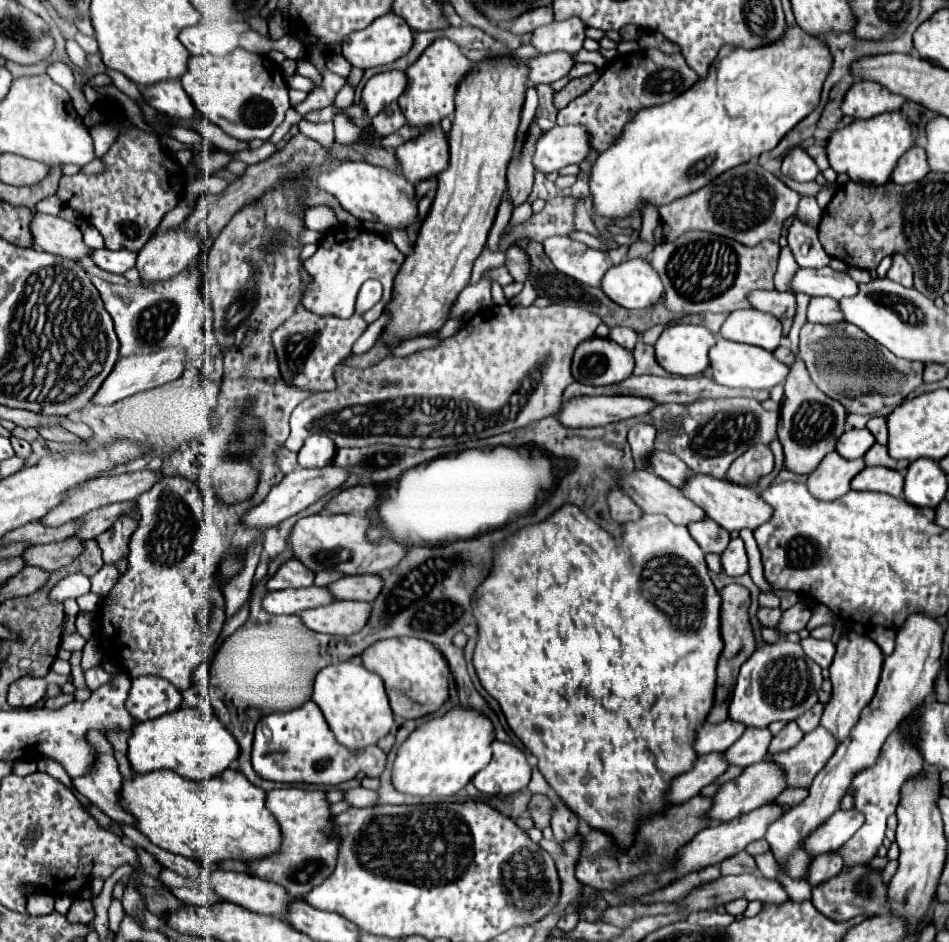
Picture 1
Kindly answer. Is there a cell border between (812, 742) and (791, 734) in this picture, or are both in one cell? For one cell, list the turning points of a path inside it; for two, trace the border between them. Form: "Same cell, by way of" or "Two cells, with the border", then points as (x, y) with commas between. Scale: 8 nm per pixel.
Two cells, with the border (768, 754), (772, 755), (782, 753), (784, 750), (792, 749), (795, 745), (797, 745), (799, 741), (801, 741), (801, 739), (806, 734)

